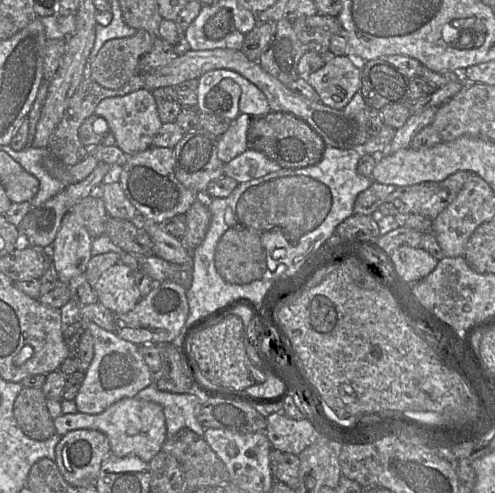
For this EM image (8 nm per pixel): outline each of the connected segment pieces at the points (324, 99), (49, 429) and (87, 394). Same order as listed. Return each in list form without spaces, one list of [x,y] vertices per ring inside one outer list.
[[[346,55],[326,56],[325,64],[311,72],[307,82],[319,95],[320,103],[342,110],[361,88],[361,71]]]
[[[23,388],[15,399],[13,415],[23,433],[32,440],[45,441],[55,434],[53,419],[40,388]]]
[[[81,319],[80,322],[83,330],[93,337],[94,356],[74,399],[78,412],[100,414],[121,399],[135,397],[154,382],[154,374],[138,352],[138,345],[119,338],[114,332],[106,331],[93,322]]]

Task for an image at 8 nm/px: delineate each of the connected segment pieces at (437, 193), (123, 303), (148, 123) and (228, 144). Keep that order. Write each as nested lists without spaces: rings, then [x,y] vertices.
[[[457,171],[442,181],[397,187],[370,216],[376,221],[376,216],[413,213],[434,219],[456,198],[471,174],[475,173]]]
[[[121,262],[101,274],[94,292],[98,302],[113,314],[128,313],[142,298],[132,270]]]
[[[142,88],[125,96],[105,98],[97,105],[94,114],[105,119],[116,146],[128,157],[152,146],[153,139],[162,126],[152,91]]]
[[[240,113],[227,131],[218,138],[217,157],[225,164],[242,154],[247,148],[247,131],[254,118]]]

